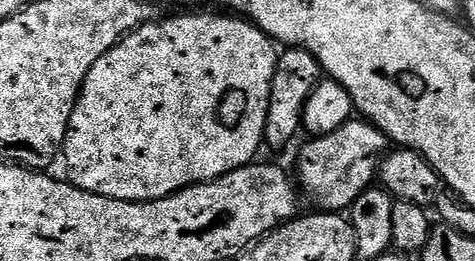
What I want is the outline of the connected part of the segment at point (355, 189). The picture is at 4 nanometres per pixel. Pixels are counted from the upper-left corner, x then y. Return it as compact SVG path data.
M352 120L346 122L344 126L342 126L341 128L337 128L337 132L329 132L325 136L321 136L320 138L312 137L307 141L311 142L305 143L304 146L299 150L299 178L297 174L297 182L301 187L302 193L306 195L306 197L308 194L308 196L311 197L317 205L319 205L316 207L318 207L318 209L323 212L343 212L351 207L351 205L354 204L354 202L357 200L357 196L361 196L361 192L365 192L366 190L368 190L368 188L372 186L372 184L376 181L379 172L379 164L383 161L385 155L389 150L389 139L387 135L381 133L381 131L377 129L375 125L372 124L372 122L366 120Z

